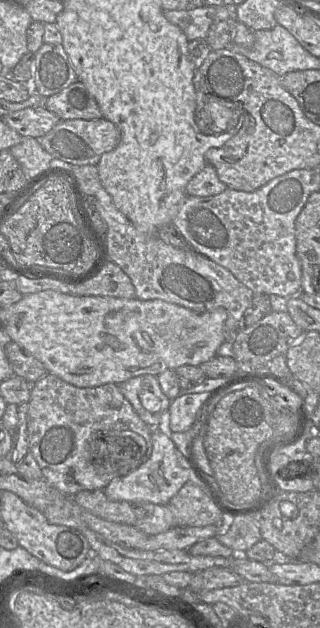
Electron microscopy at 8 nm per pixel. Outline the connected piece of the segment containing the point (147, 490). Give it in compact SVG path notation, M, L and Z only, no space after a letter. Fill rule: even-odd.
M152 429L152 452L149 459L126 476L113 479L103 490L109 500L166 505L188 482L188 471L180 465L180 452L170 437Z

